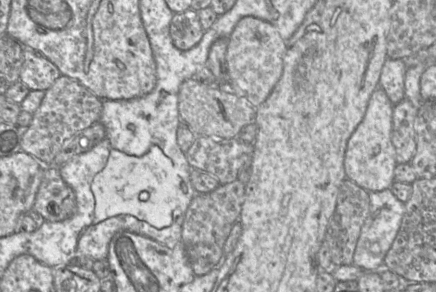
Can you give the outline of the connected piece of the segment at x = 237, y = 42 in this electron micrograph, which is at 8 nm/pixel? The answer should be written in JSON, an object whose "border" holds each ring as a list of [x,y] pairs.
{"border":[[[253,16],[243,17],[228,39],[226,73],[230,88],[258,107],[282,75],[286,41],[271,23]]]}

